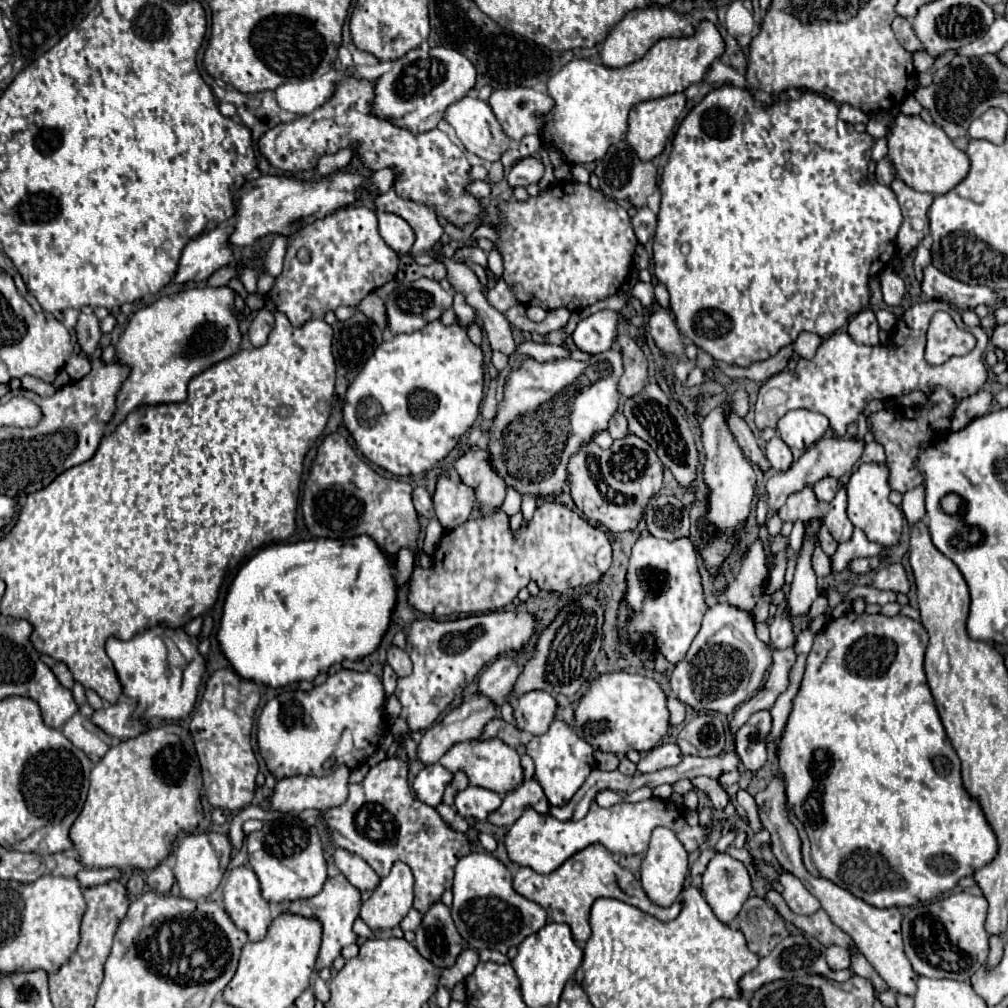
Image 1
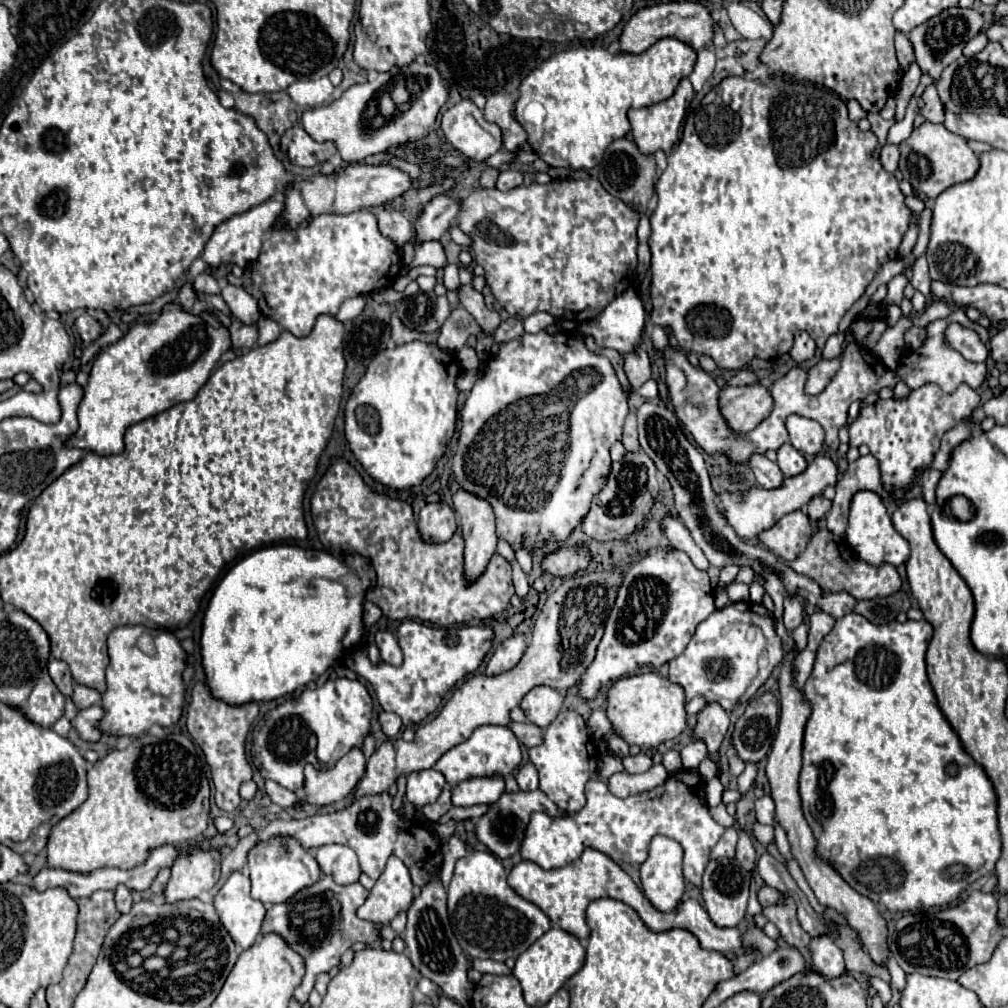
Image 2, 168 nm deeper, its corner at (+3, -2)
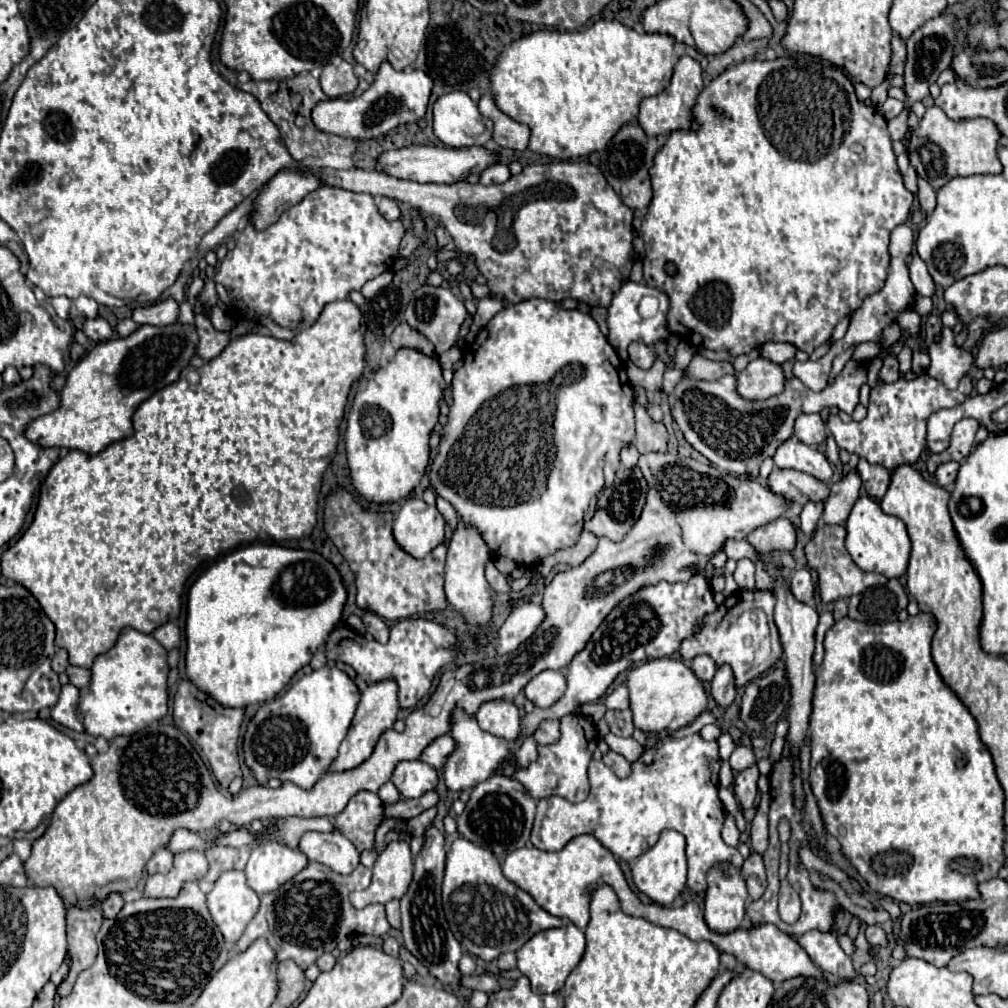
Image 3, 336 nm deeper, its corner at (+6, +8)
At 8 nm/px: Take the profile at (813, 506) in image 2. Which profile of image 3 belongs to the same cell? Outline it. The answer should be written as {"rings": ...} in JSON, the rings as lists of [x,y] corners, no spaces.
{"rings":[[[808,502],[804,508],[802,508],[802,514],[800,514],[800,530],[806,534],[806,536],[812,536],[820,518],[822,518],[822,502]]]}

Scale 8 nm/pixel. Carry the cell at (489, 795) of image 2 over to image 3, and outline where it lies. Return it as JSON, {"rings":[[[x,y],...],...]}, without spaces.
{"rings":[[[462,708],[452,710],[450,736],[456,742],[454,752],[446,758],[446,764],[444,764],[444,782],[450,790],[466,790],[466,788],[474,788],[476,784],[484,782],[486,778],[490,778],[500,768],[500,762],[510,752],[508,740],[504,740],[500,736],[492,736],[490,732],[484,732],[478,726],[476,718],[466,714]]]}

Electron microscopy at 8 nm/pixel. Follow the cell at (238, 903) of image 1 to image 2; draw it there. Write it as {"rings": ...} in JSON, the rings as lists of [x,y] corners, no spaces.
{"rings":[[[233,872],[215,896],[215,910],[221,924],[237,946],[249,948],[261,934],[265,906],[249,896],[251,882],[245,872]]]}

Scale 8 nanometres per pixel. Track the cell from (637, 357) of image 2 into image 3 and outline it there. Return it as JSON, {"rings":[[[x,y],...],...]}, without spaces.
{"rings":[[[632,342],[628,346],[628,356],[640,368],[650,368],[654,364],[654,352],[646,344],[640,344],[640,342]]]}

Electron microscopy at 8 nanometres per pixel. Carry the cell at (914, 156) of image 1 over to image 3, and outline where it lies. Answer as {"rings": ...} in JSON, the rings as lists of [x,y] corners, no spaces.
{"rings":[[[938,106],[926,110],[920,120],[918,130],[912,134],[910,142],[910,164],[914,170],[930,182],[934,190],[940,190],[946,182],[956,176],[972,174],[1000,174],[1002,164],[998,158],[998,140],[1002,132],[988,118],[970,120],[950,120]]]}

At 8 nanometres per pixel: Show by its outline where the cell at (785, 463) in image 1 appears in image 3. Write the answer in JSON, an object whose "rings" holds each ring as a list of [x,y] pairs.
{"rings":[[[796,436],[786,440],[776,450],[774,464],[776,468],[782,468],[782,470],[800,470],[800,472],[812,474],[822,482],[828,482],[832,478],[832,466],[826,460],[826,456],[818,448],[802,444],[800,440],[796,440]]]}

